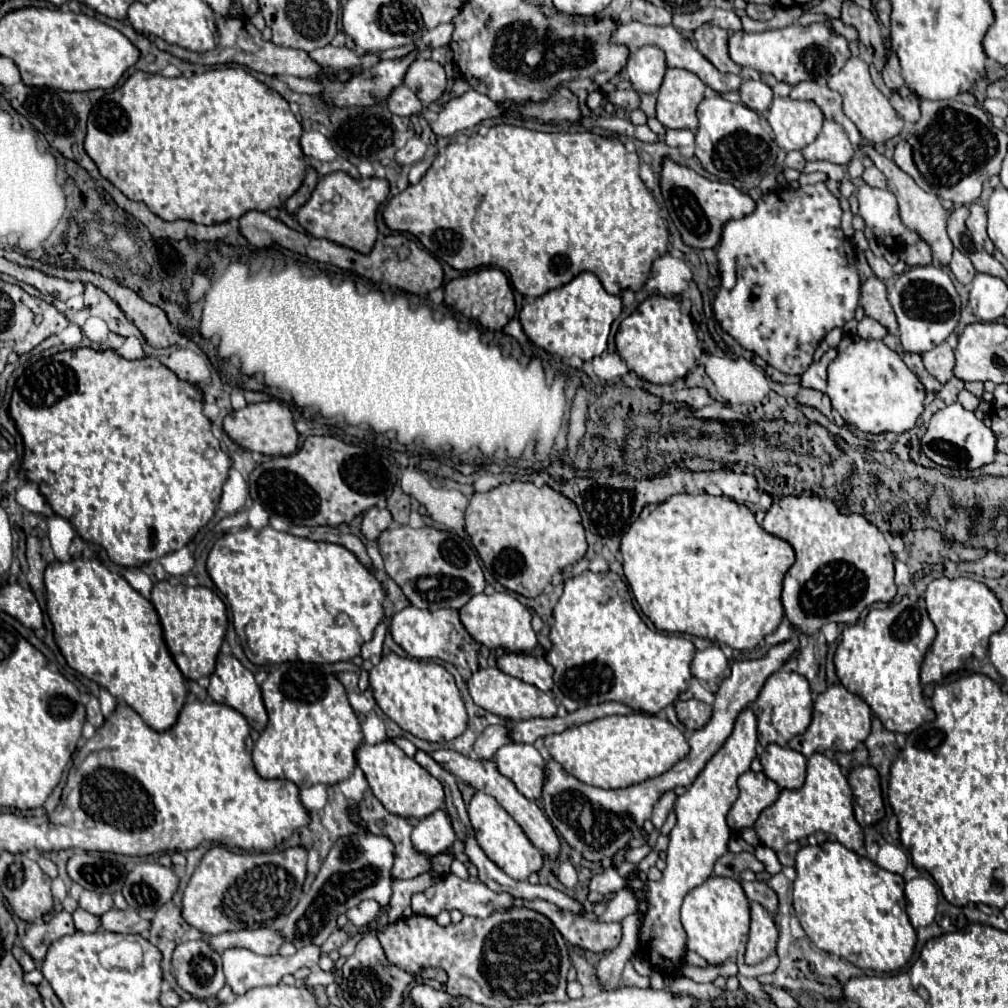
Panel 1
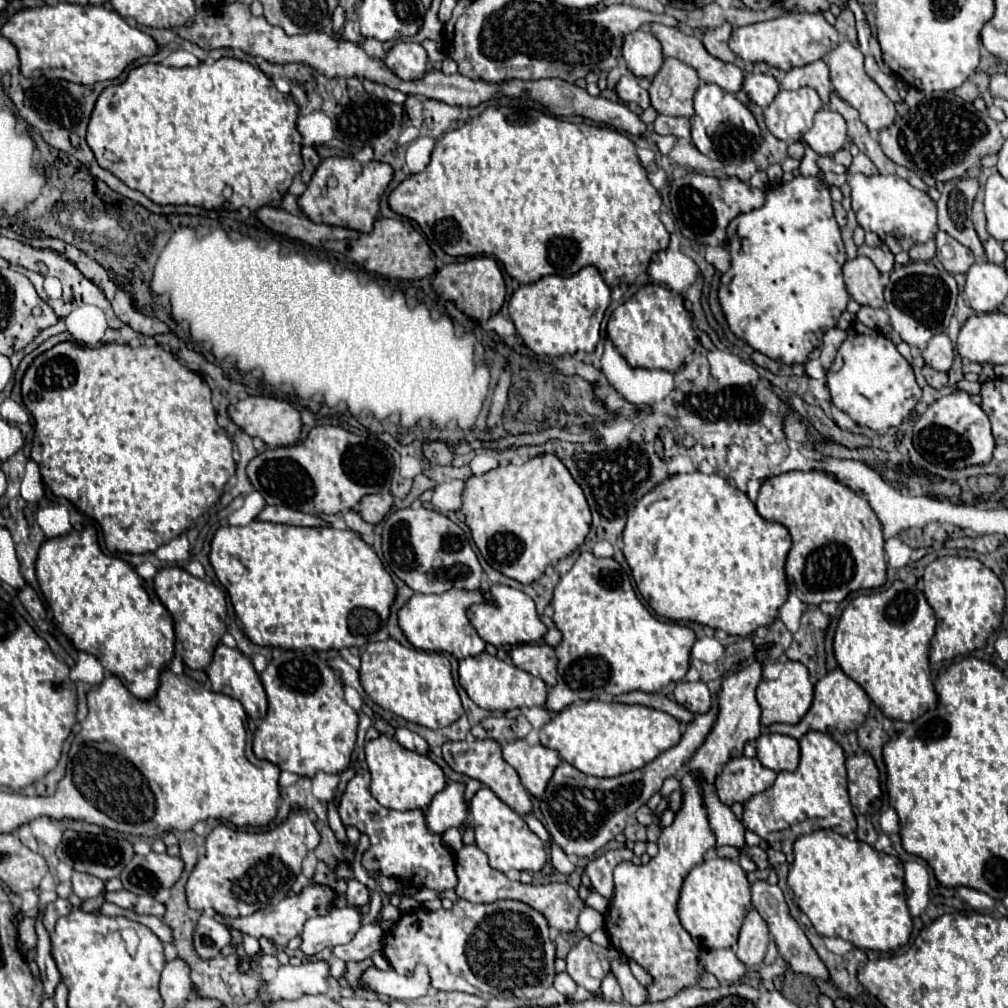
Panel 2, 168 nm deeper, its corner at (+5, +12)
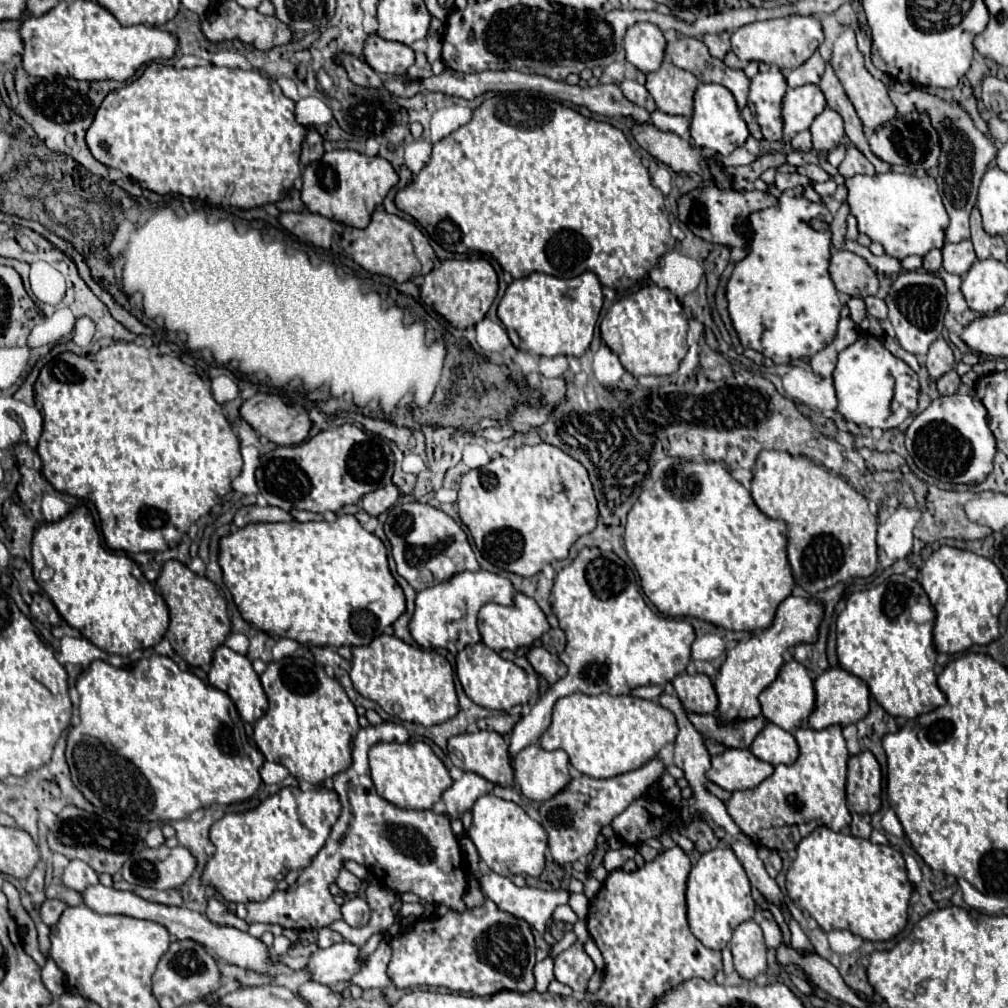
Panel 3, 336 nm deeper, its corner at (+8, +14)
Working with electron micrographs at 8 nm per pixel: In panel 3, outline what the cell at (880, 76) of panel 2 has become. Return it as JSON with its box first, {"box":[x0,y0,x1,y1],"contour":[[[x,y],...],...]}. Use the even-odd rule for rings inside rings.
{"box":[889,89,997,243],"contour":[[[891,89],[889,95],[891,95],[899,115],[907,115],[913,109],[919,109],[919,111],[927,113],[931,117],[931,125],[935,125],[935,129],[939,129],[939,145],[941,145],[943,153],[939,155],[937,185],[939,185],[939,193],[943,197],[943,205],[945,205],[949,219],[951,219],[949,227],[945,231],[945,241],[959,243],[963,239],[969,239],[969,213],[975,207],[977,189],[979,189],[979,181],[985,173],[985,167],[997,155],[995,141],[985,137],[977,129],[977,125],[969,117],[969,113],[957,103],[943,101],[943,99],[931,95],[923,89],[913,89],[909,93],[897,93],[895,89]]]}

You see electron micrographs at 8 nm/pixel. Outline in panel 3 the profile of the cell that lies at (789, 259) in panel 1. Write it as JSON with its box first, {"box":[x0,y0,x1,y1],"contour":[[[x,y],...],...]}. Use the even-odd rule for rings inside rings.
{"box":[727,187,841,363],"contour":[[[795,187],[783,191],[775,207],[753,213],[749,217],[749,223],[739,227],[739,231],[753,231],[753,235],[749,241],[749,255],[735,265],[727,285],[729,315],[741,339],[741,345],[745,349],[755,349],[763,353],[773,363],[791,363],[795,359],[813,357],[817,351],[821,351],[835,339],[841,301],[827,271],[831,231],[811,229],[809,227],[811,219],[821,219],[823,223],[833,221],[827,207],[809,201],[803,195],[803,187]]]}

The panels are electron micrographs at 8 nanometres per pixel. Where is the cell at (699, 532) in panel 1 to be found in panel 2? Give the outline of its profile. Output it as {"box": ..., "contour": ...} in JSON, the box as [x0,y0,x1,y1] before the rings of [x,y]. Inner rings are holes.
{"box":[622,471,792,637],"contour":[[[700,471],[690,473],[690,475],[674,475],[666,481],[662,481],[660,485],[656,485],[652,491],[648,491],[634,507],[632,515],[628,517],[628,523],[624,527],[622,533],[622,553],[626,563],[632,569],[632,577],[636,581],[636,587],[640,591],[640,595],[648,601],[648,605],[654,609],[656,615],[670,619],[670,621],[696,621],[702,625],[708,625],[712,629],[722,629],[728,635],[738,635],[746,637],[752,635],[758,627],[768,627],[770,623],[774,623],[778,609],[784,605],[784,601],[788,599],[788,587],[786,587],[786,573],[784,573],[784,561],[786,555],[792,547],[792,539],[790,533],[784,525],[774,523],[774,521],[766,521],[758,515],[754,503],[748,499],[746,493],[742,493],[740,489],[732,487],[724,477],[712,473],[712,475],[704,475]]]}

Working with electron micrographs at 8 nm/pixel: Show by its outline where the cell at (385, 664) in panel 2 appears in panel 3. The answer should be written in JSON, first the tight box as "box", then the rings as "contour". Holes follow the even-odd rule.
{"box":[349,635,459,727],"contour":[[[379,635],[367,647],[353,647],[349,675],[353,687],[363,697],[375,701],[385,713],[401,721],[431,727],[455,717],[459,711],[449,661],[433,649],[411,647],[395,635]]]}

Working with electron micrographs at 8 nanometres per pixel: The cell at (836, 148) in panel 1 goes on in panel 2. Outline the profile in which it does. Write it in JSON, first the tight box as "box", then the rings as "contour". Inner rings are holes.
{"box":[802,107,848,155],"contour":[[[824,107],[816,113],[814,127],[802,139],[806,139],[806,145],[810,145],[818,155],[834,155],[848,141],[846,121],[842,115]]]}

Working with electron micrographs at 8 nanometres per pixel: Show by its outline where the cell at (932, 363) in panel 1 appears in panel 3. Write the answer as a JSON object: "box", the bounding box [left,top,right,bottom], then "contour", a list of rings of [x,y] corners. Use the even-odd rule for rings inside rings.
{"box":[925,337,955,379],"contour":[[[939,337],[931,347],[929,347],[929,353],[925,357],[925,365],[927,365],[927,371],[933,379],[939,379],[943,373],[951,371],[953,365],[955,365],[955,359],[953,359],[953,351],[951,347],[947,345],[947,341],[943,337]]]}

